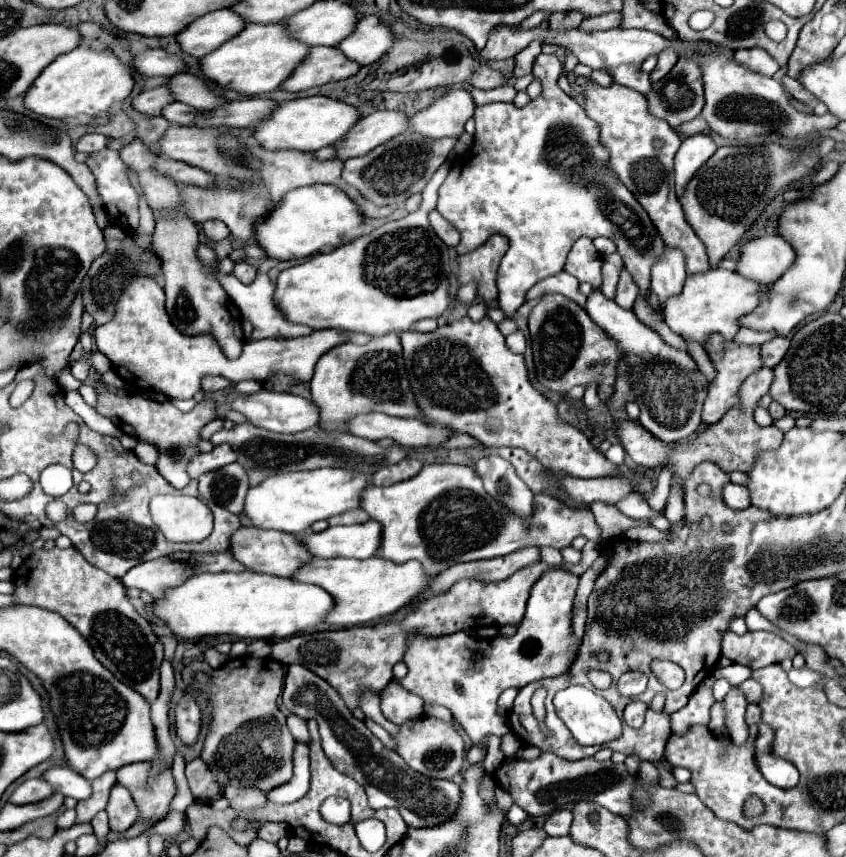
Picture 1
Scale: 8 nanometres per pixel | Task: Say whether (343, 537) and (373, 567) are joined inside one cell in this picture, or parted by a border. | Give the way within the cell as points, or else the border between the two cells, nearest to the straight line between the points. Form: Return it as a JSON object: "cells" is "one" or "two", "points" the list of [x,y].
{"cells":"two","points":[[311,559],[328,559],[342,557],[353,558],[356,560],[365,560],[376,555]]}

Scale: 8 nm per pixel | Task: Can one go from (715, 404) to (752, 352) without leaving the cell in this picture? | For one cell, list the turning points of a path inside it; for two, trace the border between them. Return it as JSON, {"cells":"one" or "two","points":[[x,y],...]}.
{"cells":"one","points":[[725,374]]}

